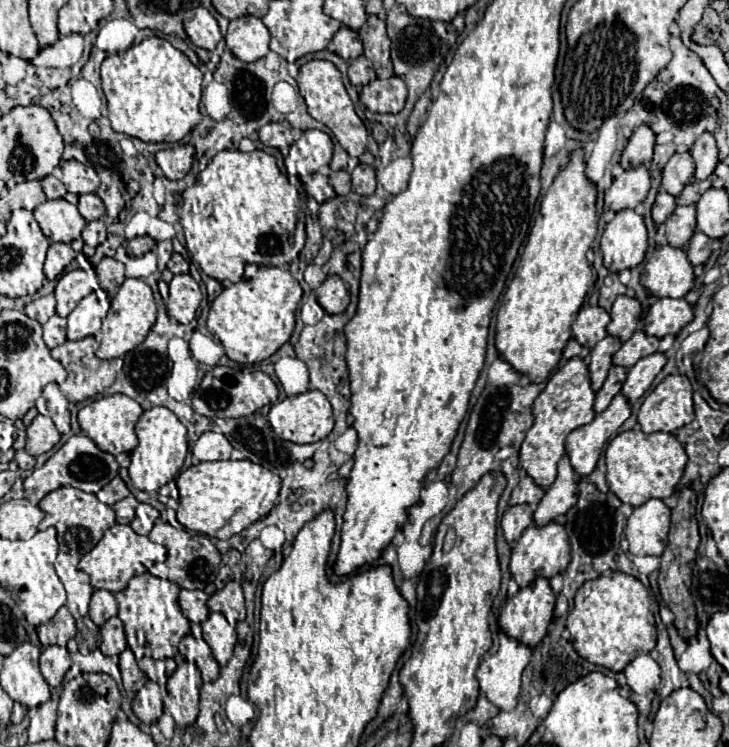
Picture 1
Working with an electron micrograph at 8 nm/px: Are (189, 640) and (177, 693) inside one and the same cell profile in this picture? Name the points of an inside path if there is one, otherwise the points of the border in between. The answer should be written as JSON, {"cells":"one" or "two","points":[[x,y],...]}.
{"cells":"two","points":[[181,659],[194,661],[196,663],[198,670],[200,670],[203,683]]}

